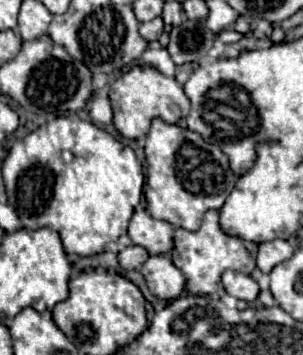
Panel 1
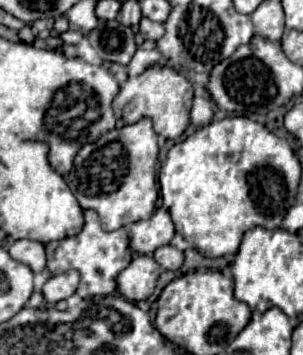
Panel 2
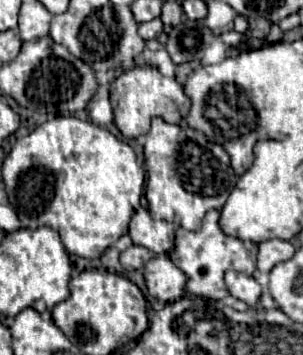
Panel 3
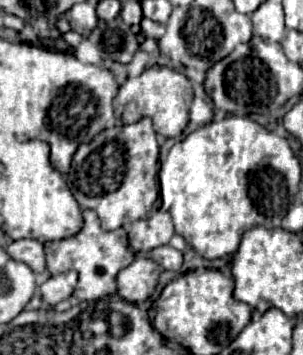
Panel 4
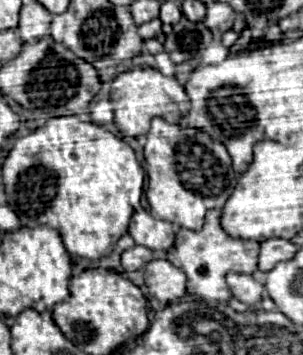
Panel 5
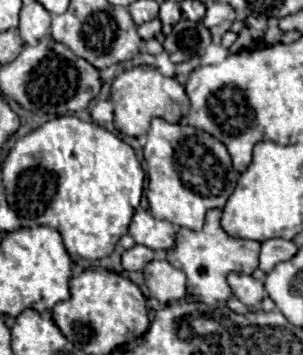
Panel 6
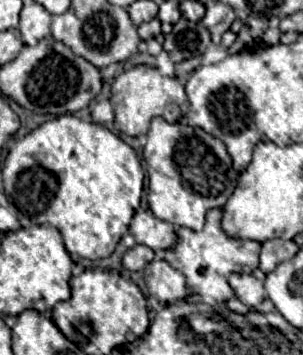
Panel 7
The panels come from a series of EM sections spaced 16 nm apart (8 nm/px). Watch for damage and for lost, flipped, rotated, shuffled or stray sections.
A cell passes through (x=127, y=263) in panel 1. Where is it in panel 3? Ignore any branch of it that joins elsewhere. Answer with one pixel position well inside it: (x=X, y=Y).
(x=136, y=257)

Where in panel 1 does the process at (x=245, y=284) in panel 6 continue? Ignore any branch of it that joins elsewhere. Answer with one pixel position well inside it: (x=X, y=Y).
(x=243, y=287)

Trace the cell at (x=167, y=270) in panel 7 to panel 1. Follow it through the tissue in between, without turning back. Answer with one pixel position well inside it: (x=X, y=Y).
(x=166, y=283)

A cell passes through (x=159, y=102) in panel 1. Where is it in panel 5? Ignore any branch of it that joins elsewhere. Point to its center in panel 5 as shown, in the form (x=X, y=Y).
(x=141, y=93)

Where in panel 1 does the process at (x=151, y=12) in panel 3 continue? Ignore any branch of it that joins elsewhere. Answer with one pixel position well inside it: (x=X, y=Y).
(x=148, y=7)

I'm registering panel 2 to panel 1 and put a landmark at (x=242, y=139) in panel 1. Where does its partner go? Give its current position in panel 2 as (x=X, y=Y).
(x=60, y=139)

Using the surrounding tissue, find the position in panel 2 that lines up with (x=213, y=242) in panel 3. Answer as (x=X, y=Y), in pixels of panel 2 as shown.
(x=89, y=242)

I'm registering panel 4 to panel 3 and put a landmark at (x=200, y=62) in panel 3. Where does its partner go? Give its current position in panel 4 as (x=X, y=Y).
(x=102, y=62)

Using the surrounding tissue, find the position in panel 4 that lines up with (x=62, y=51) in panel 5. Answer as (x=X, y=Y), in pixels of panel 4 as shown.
(x=240, y=51)

